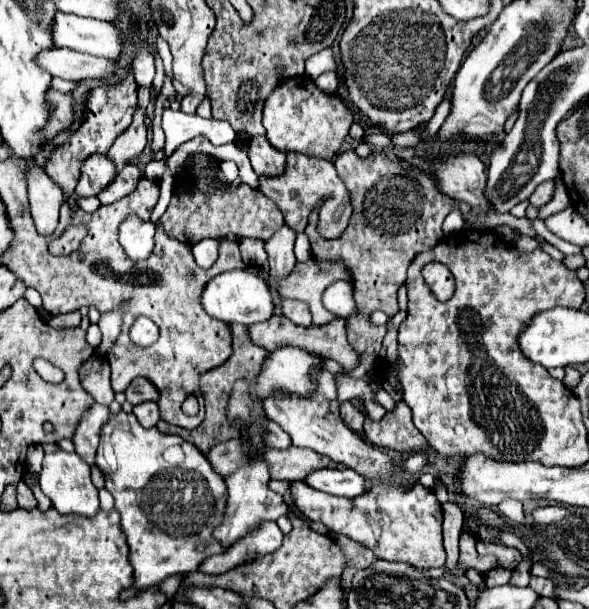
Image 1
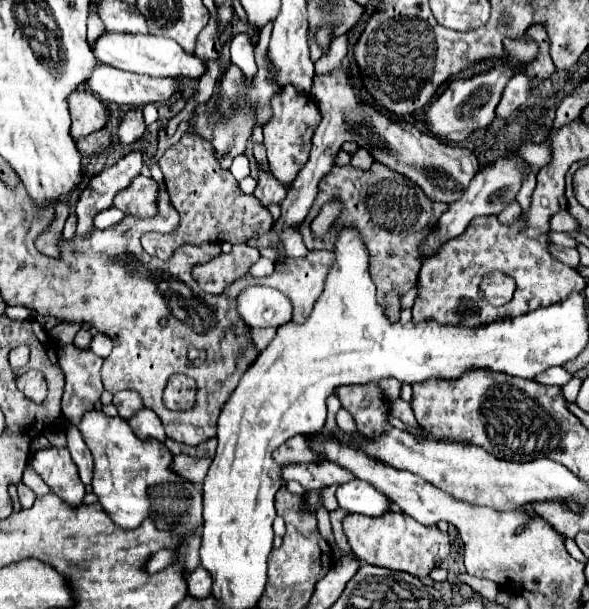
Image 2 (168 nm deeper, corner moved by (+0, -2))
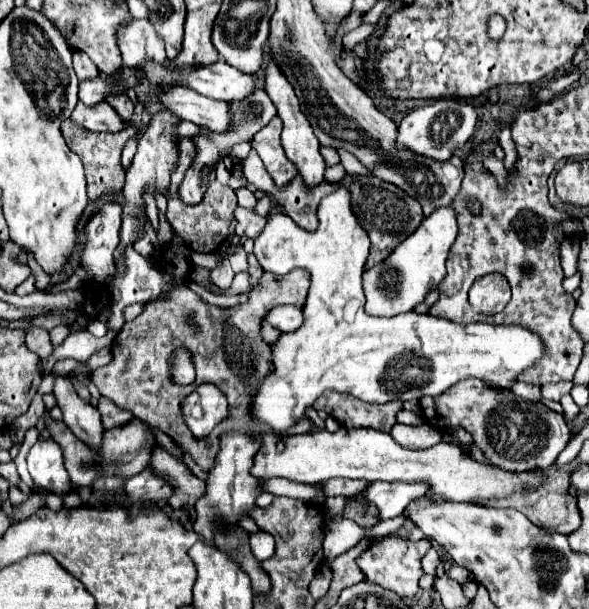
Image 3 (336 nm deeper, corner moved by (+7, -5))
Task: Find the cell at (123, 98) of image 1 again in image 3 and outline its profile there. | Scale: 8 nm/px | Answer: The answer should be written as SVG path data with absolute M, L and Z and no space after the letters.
M26 251L26 255L28 255L28 265L30 265L30 269L32 269L32 273L36 275L36 287L38 289L44 289L44 287L48 287L50 285L50 281L52 281L52 275L48 275L38 263L36 263L36 259Z

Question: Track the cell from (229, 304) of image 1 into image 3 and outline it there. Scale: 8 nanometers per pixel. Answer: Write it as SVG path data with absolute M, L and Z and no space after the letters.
M276 305L266 311L262 321L280 331L294 331L302 325L302 309L294 305Z

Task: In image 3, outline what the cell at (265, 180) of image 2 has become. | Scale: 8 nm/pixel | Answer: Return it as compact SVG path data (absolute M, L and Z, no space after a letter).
M238 209L234 213L234 217L236 217L236 235L238 237L254 239L266 225L266 217L256 213L254 209Z

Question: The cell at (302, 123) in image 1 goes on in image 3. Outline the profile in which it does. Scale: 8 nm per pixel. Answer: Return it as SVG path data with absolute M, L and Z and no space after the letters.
M276 115L252 139L252 147L256 149L256 153L262 159L266 171L274 179L276 187L288 185L298 175L294 163L284 155L284 147L280 145L280 131L282 131L282 121Z

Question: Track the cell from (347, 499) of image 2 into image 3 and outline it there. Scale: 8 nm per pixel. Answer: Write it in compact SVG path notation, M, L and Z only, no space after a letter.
M370 483L364 491L348 497L352 501L370 505L374 503L378 509L378 519L386 521L392 517L402 515L402 511L406 509L406 505L410 503L410 499L416 499L418 495L424 495L426 487L422 487L422 483L410 485L410 483Z

